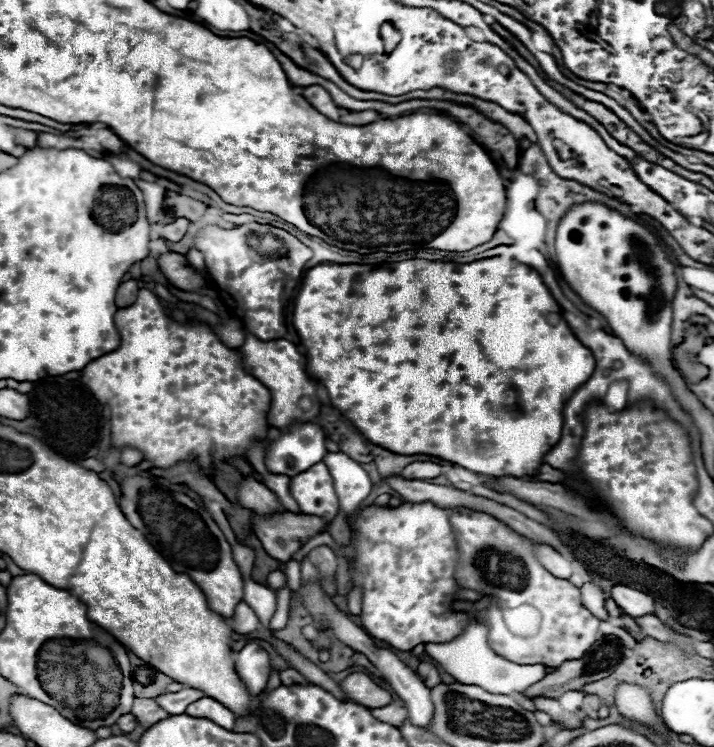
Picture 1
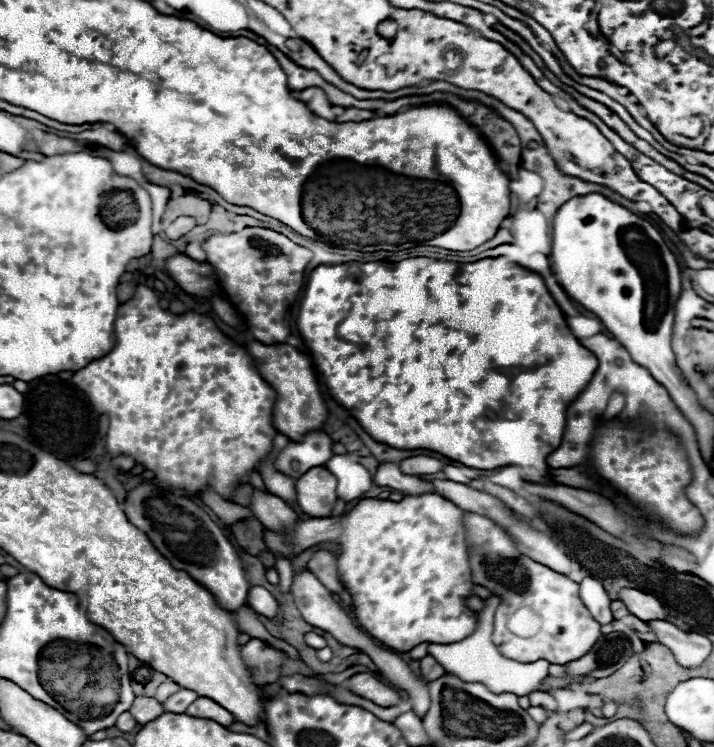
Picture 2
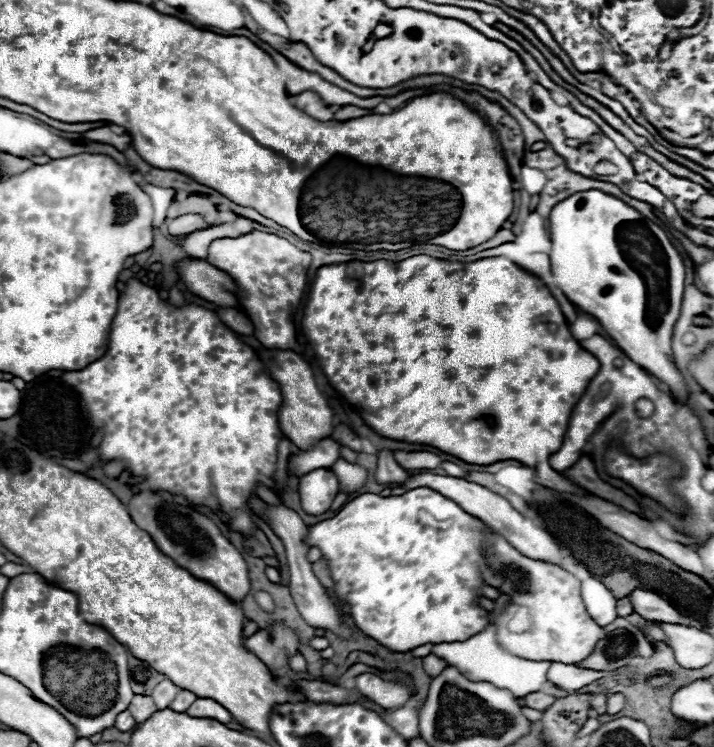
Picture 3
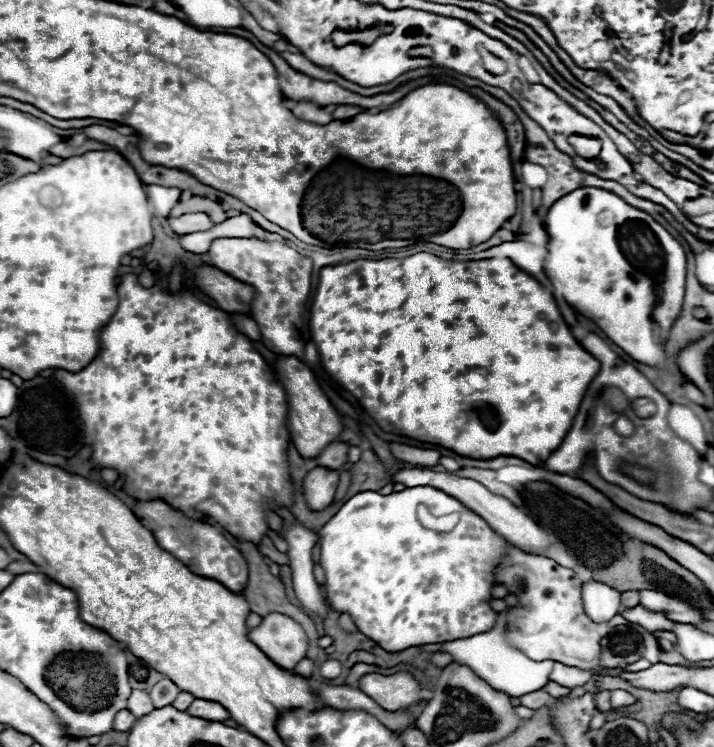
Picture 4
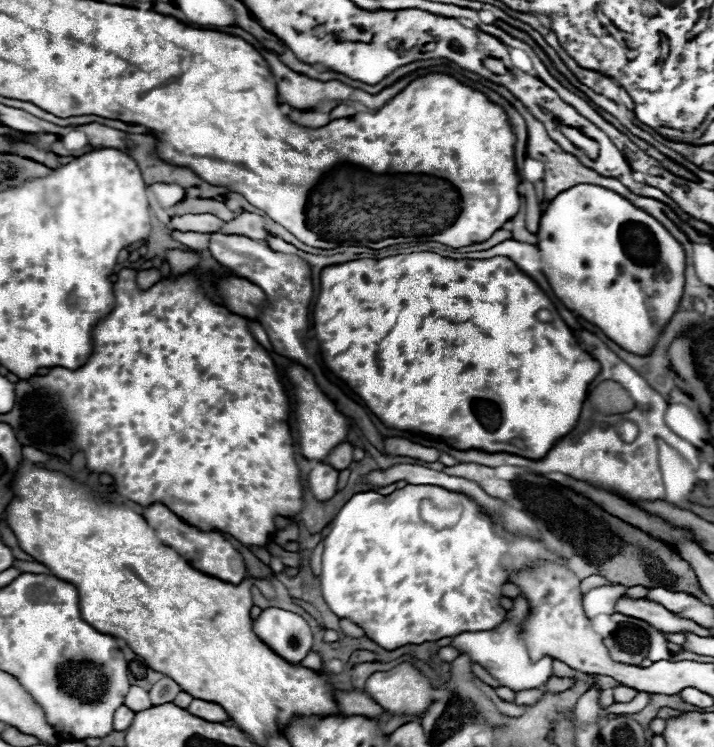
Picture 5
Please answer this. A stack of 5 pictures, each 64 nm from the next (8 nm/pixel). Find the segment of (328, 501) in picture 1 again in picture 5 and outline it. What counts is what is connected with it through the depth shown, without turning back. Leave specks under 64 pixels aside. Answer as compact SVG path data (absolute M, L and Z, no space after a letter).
M318 462L308 474L308 488L318 500L332 498L336 494L336 484L338 484L338 470L332 468L330 464Z

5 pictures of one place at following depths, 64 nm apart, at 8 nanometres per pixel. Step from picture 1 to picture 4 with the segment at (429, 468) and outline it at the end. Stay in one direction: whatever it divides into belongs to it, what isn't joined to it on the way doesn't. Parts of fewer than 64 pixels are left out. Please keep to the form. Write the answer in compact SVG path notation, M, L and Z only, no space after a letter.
M392 442L390 452L394 458L410 462L410 464L418 464L418 466L434 466L440 460L440 452L436 450L422 450L422 448L400 444L400 442Z

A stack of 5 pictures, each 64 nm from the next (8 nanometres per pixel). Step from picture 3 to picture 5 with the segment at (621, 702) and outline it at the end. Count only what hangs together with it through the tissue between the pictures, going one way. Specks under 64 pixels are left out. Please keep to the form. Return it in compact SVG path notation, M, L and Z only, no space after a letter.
M628 686L614 688L614 702L630 702L630 700L634 700L634 696L636 696L634 688L628 688Z

